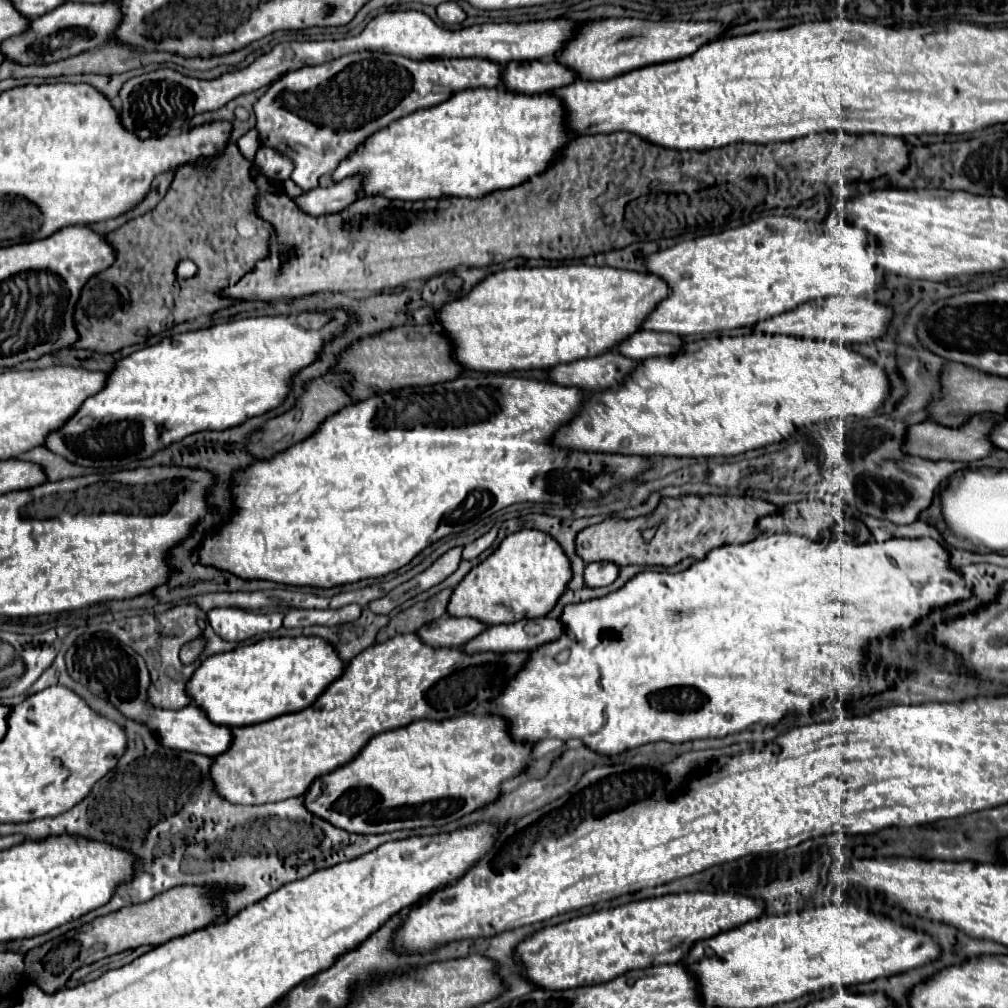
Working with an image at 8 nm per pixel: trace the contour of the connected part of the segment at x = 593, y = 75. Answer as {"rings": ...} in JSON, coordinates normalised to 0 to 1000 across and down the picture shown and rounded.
{"rings":[[[632,18],[592,20],[582,22],[572,36],[563,42],[561,50],[555,52],[553,60],[570,69],[576,79],[604,79],[638,65],[680,58],[701,42],[713,40],[719,30],[721,24],[715,22],[646,22]]]}

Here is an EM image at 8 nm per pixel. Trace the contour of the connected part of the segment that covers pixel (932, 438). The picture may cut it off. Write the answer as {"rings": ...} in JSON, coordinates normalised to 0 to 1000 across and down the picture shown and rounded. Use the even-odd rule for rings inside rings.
{"rings":[[[969,411],[969,413],[963,413],[951,425],[932,423],[924,417],[918,417],[914,421],[906,421],[900,425],[898,438],[896,438],[896,450],[920,454],[920,456],[943,456],[943,458],[973,456],[987,446],[987,442],[981,438],[981,429],[983,429],[985,419],[987,419],[987,415],[983,415],[983,411]]]}

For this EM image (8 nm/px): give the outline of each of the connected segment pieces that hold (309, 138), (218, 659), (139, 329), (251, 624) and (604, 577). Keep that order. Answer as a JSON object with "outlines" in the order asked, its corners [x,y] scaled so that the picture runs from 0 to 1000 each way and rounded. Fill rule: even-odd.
{"outlines":[[[[376,52],[344,54],[340,58],[332,58],[316,65],[303,65],[279,75],[253,103],[253,113],[255,113],[253,127],[257,129],[259,143],[275,147],[291,159],[293,167],[289,179],[297,187],[309,188],[314,185],[316,175],[330,173],[336,161],[346,157],[368,133],[376,131],[378,127],[386,125],[388,121],[412,109],[434,105],[443,97],[447,97],[451,91],[463,87],[477,87],[477,85],[491,87],[495,85],[495,69],[497,65],[493,62],[481,58],[406,60],[402,56],[376,54]]],[[[295,631],[295,633],[261,633],[247,641],[235,641],[229,647],[207,651],[186,677],[186,687],[191,696],[205,706],[209,716],[223,720],[245,720],[257,718],[263,714],[271,714],[279,708],[297,706],[309,700],[322,683],[332,677],[342,665],[342,657],[336,657],[336,649],[332,649],[332,641],[320,633]]],[[[227,143],[221,155],[215,155],[209,163],[201,167],[178,167],[164,196],[152,210],[138,214],[126,220],[124,224],[116,226],[114,230],[106,232],[106,238],[116,248],[116,258],[110,266],[92,274],[80,290],[74,308],[74,321],[78,327],[78,339],[74,341],[74,345],[88,345],[94,349],[116,349],[122,343],[140,341],[148,333],[174,323],[174,312],[182,308],[184,317],[191,317],[195,313],[209,313],[215,308],[231,304],[233,298],[217,294],[217,280],[237,280],[241,272],[253,268],[255,260],[263,258],[271,250],[271,224],[267,220],[261,220],[257,216],[257,228],[253,228],[249,234],[241,234],[235,230],[235,220],[239,216],[247,216],[253,220],[253,198],[257,192],[265,190],[281,190],[281,181],[259,173],[257,167],[237,151],[235,143]],[[182,256],[191,258],[197,266],[195,272],[188,278],[178,278],[174,272],[176,262]]],[[[211,603],[205,607],[207,619],[215,631],[227,637],[241,637],[255,629],[267,629],[279,623],[281,609],[251,609],[237,603]]],[[[588,558],[588,560],[584,560],[580,563],[580,577],[586,583],[590,583],[590,581],[604,581],[614,571],[614,565],[616,563],[606,560],[606,558]]]]}

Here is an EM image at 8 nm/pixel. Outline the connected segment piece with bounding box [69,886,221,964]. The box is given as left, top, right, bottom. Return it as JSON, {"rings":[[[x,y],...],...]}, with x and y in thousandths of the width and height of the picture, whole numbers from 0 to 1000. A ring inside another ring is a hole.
{"rings":[[[199,879],[170,881],[144,897],[132,897],[116,905],[110,905],[106,909],[94,911],[90,917],[84,917],[76,925],[72,925],[68,933],[74,933],[78,937],[80,940],[78,950],[82,956],[92,956],[104,948],[112,948],[124,942],[134,942],[136,938],[142,938],[142,937],[160,938],[172,931],[178,931],[207,919],[219,905],[217,897],[211,899],[209,895],[211,891]]]}

